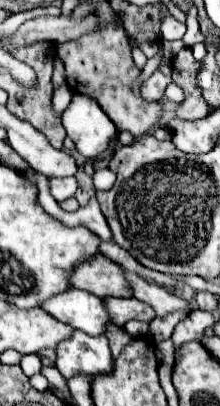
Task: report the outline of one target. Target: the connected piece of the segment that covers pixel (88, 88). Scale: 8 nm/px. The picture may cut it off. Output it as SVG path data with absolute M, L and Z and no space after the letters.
M103 20L97 32L61 44L59 54L65 64L69 90L93 96L99 102L99 106L107 112L107 116L115 122L119 132L129 130L135 138L141 138L159 122L163 106L161 102L149 102L141 96L141 70L135 66L131 58L131 44L125 28L113 24L111 20Z

